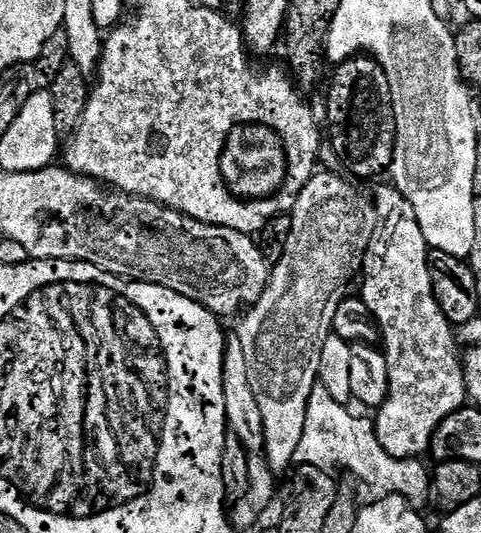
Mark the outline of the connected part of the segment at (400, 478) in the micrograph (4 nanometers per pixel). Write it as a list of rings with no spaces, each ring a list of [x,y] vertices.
[[[313,389],[306,407],[302,441],[294,451],[293,462],[297,466],[313,465],[325,471],[341,465],[370,489],[373,498],[398,496],[405,498],[412,509],[427,510],[432,496],[432,479],[429,470],[424,470],[423,460],[390,456],[378,443],[375,424],[369,418],[367,421],[364,417],[355,417],[350,410],[330,399],[330,391]]]

